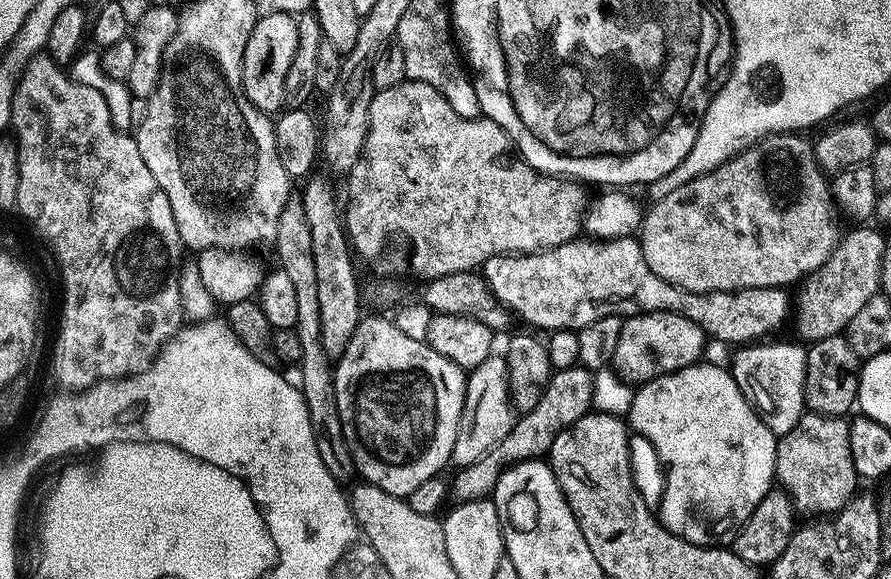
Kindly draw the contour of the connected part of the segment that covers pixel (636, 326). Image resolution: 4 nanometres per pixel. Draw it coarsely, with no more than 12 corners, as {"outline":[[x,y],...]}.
{"outline":[[674,312],[624,320],[610,365],[639,386],[697,363],[704,331]]}

